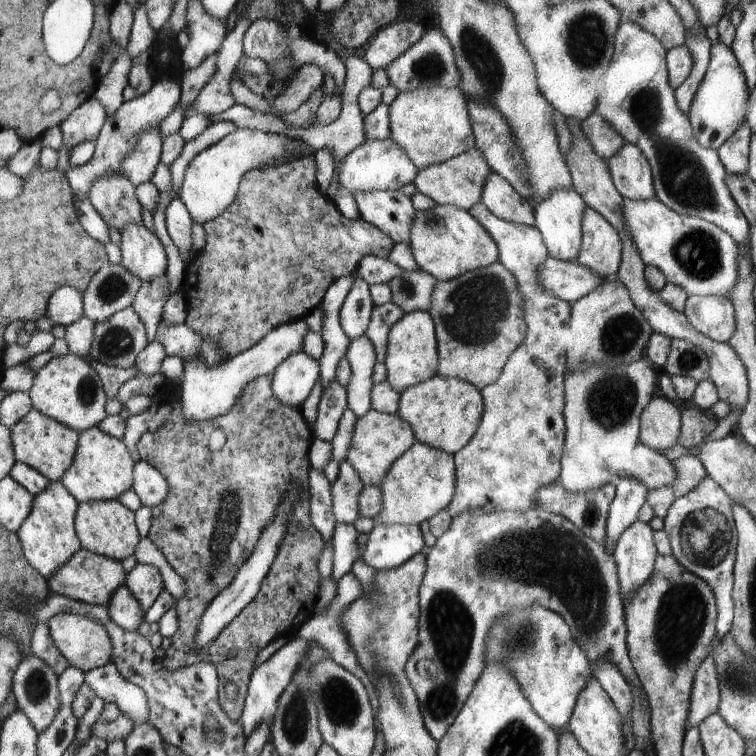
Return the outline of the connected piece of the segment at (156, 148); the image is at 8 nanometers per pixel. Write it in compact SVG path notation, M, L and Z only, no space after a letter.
M159 125L141 134L132 152L126 155L121 164L123 174L135 187L142 183L150 183L161 163L161 143Z

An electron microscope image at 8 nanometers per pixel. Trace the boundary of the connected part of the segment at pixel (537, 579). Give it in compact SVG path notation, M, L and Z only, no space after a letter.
M532 507L525 511L488 512L466 509L451 517L451 525L427 552L427 569L419 588L417 643L405 673L417 694L426 730L437 742L454 722L485 669L486 637L491 626L514 607L542 607L557 612L585 652L592 672L599 661L610 661L629 685L642 689L626 648L624 604L612 553L587 537L562 515Z

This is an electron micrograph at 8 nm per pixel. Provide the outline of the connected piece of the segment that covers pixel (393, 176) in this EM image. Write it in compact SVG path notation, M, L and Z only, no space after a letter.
M392 139L368 140L357 146L341 164L339 185L352 194L358 191L395 191L404 185L413 184L418 168L407 157L406 152Z

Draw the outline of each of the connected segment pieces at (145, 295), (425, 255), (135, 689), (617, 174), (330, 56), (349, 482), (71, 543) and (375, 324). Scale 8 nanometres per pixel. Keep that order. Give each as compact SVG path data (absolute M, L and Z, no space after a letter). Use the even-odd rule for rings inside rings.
M166 274L162 278L155 279L154 281L148 281L142 283L138 289L137 295L134 297L131 307L136 311L139 319L145 324L147 328L147 339L148 342L152 342L155 339L155 332L157 331L158 325L161 322L161 314L164 303L168 296L167 291L167 277ZM152 284L160 284L166 288L163 296L152 296Z
M436 205L426 212L416 211L410 229L408 246L411 248L419 269L431 274L437 281L446 282L459 277L466 271L487 267L499 261L499 252L496 243L488 232L486 232L486 229L469 211L456 208L452 205Z
M115 664L85 673L86 684L94 691L96 698L105 703L115 704L122 715L133 722L133 726L151 724L149 704L145 692L118 672Z
M630 143L608 160L612 182L624 199L650 200L656 196L651 166L642 151Z
M260 19L253 22L243 36L243 54L250 58L260 59L264 62L288 59L291 65L298 70L306 63L318 65L324 72L330 73L335 78L341 95L341 86L347 77L347 68L342 59L330 49L324 42L316 42L301 36L302 28L294 25L290 28L282 28L276 20Z
M344 460L339 462L337 479L331 484L331 501L337 523L353 524L359 517L358 495L365 486L354 467Z
M50 481L49 485L35 496L28 518L16 532L27 561L46 579L81 549L81 542L75 531L78 505L79 502L60 481Z
M394 303L375 305L371 314L371 321L364 336L374 345L377 362L383 363L387 355L388 335L390 329L396 324L405 312Z

